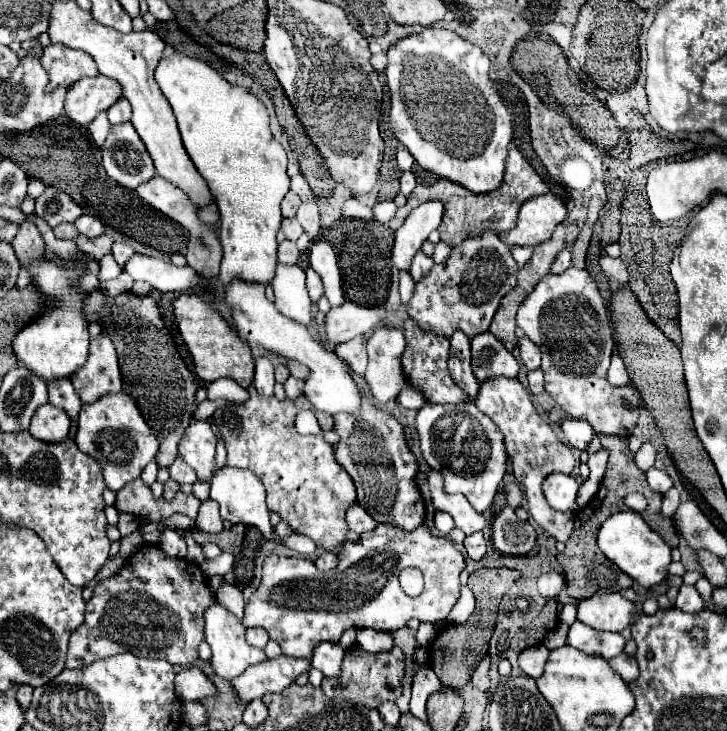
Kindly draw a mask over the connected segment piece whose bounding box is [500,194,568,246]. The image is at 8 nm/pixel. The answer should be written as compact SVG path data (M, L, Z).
M542 194L526 200L518 214L518 224L508 234L500 238L508 244L520 246L536 246L548 240L554 228L566 218L568 210L562 198L556 194Z

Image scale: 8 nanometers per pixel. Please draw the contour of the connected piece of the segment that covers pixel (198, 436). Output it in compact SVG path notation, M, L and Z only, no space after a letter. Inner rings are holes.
M204 420L192 422L180 440L178 452L190 464L190 468L194 468L200 482L208 482L214 474L216 444L218 440L212 432L212 426Z

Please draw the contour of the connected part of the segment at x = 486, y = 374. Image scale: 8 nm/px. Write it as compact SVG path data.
M482 332L472 338L472 370L480 382L492 376L516 378L518 360L492 332Z

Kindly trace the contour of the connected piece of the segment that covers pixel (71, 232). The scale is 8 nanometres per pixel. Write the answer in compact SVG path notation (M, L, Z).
M64 222L64 224L60 224L60 226L54 228L54 234L56 234L56 238L60 238L60 240L74 240L74 238L78 236L78 230L76 230L74 224Z

